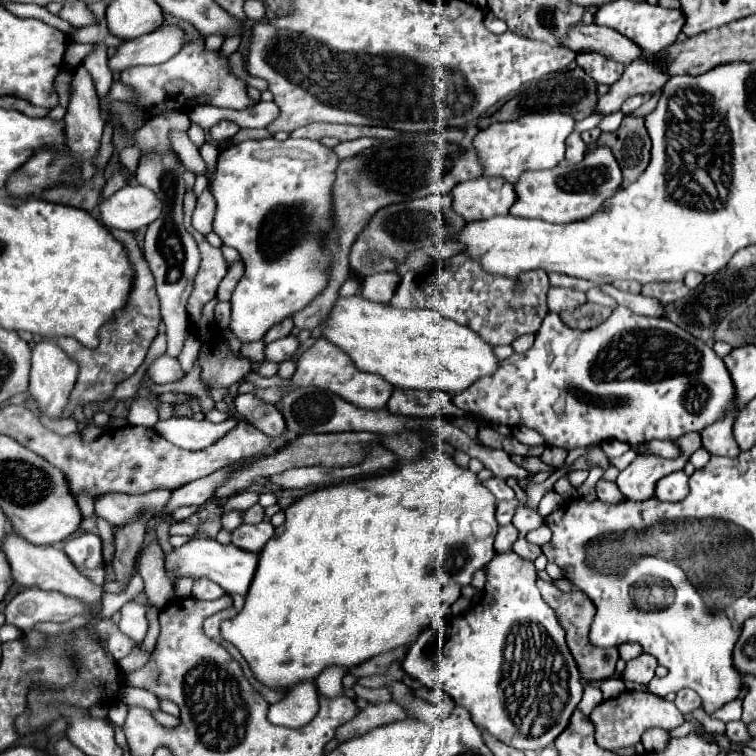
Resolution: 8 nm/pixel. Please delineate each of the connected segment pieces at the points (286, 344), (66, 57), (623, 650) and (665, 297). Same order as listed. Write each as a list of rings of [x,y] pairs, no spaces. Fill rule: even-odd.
[[[285,336],[265,346],[265,358],[273,362],[283,362],[283,360],[293,358],[299,348],[301,348],[301,342],[297,336]]]
[[[69,42],[65,54],[63,54],[63,66],[65,68],[75,68],[77,64],[83,62],[83,58],[87,56],[87,52],[93,50],[91,44],[77,44],[77,42]]]
[[[621,644],[619,646],[619,654],[621,654],[621,658],[625,662],[629,662],[629,660],[635,658],[635,654],[643,654],[643,650],[641,650],[639,644]]]
[[[649,282],[641,288],[643,296],[659,298],[661,302],[673,302],[677,298],[683,298],[687,294],[687,286],[683,282]]]

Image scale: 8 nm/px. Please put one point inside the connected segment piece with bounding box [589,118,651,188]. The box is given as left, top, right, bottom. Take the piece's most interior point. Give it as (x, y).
(631, 146)

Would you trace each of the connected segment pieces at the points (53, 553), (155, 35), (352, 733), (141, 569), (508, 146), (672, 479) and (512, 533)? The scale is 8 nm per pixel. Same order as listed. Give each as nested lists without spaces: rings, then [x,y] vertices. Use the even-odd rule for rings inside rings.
[[[9,532],[5,536],[5,542],[3,542],[3,552],[9,558],[7,562],[11,566],[11,574],[13,574],[13,582],[15,584],[19,584],[19,586],[37,586],[41,590],[57,590],[57,592],[81,598],[83,602],[89,602],[89,604],[95,604],[95,606],[101,608],[103,588],[95,586],[85,576],[81,576],[77,572],[77,568],[69,562],[69,558],[65,556],[65,552],[61,548],[55,548],[55,546],[33,546],[27,540],[19,538],[17,534]]]
[[[161,26],[159,30],[127,40],[117,48],[117,54],[109,58],[111,72],[121,72],[131,66],[161,64],[173,58],[183,46],[185,32],[177,26]]]
[[[389,700],[385,704],[369,704],[365,710],[361,710],[353,720],[349,720],[347,724],[337,728],[337,742],[345,742],[345,740],[353,740],[359,738],[363,734],[367,734],[373,728],[385,726],[385,724],[393,724],[397,720],[405,720],[409,714],[405,710],[405,706],[401,706],[395,700]]]
[[[151,542],[147,548],[143,548],[141,558],[137,560],[137,572],[145,580],[147,600],[159,610],[175,598],[173,584],[165,576],[165,556],[157,542]]]
[[[549,112],[549,114],[527,114],[513,122],[493,122],[481,128],[473,138],[473,148],[481,162],[483,176],[505,178],[507,182],[517,182],[517,176],[527,170],[555,168],[565,156],[565,140],[573,132],[575,120],[569,114]]]
[[[671,472],[669,476],[661,478],[655,488],[655,498],[667,500],[667,502],[677,502],[683,500],[689,494],[689,476],[685,472]]]
[[[513,524],[499,528],[499,532],[495,536],[495,550],[511,550],[511,546],[517,538],[519,538],[519,530]]]

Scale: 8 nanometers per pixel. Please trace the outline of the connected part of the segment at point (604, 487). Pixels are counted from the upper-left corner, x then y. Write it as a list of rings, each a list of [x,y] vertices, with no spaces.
[[[599,480],[597,482],[597,486],[595,486],[595,490],[597,490],[597,498],[599,500],[603,500],[603,502],[619,502],[619,500],[623,500],[623,494],[621,494],[621,490],[617,490],[617,484],[615,482],[609,482],[609,480]]]

